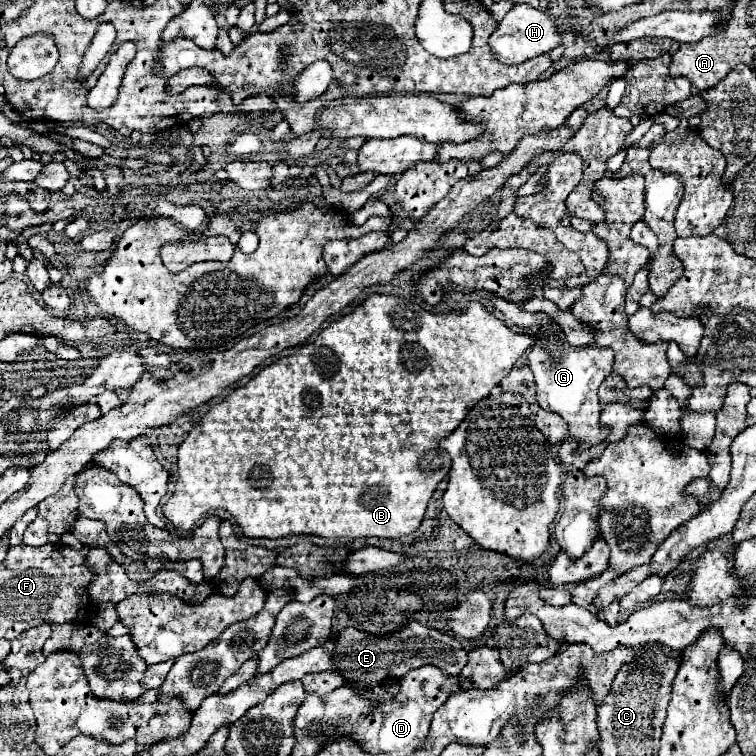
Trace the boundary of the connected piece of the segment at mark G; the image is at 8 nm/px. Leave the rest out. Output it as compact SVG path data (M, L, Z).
M558 325L540 333L534 347L528 353L530 369L536 377L536 401L542 409L558 413L566 423L574 439L582 449L598 445L608 437L608 429L600 427L600 403L598 387L610 375L614 365L614 353L606 347L572 347Z

